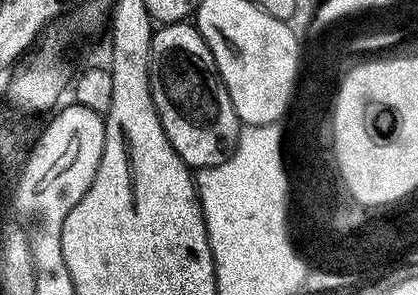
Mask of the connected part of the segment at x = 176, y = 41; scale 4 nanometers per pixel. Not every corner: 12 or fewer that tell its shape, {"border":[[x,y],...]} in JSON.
{"border":[[192,21],[154,29],[149,87],[173,150],[218,166],[243,129]]}

